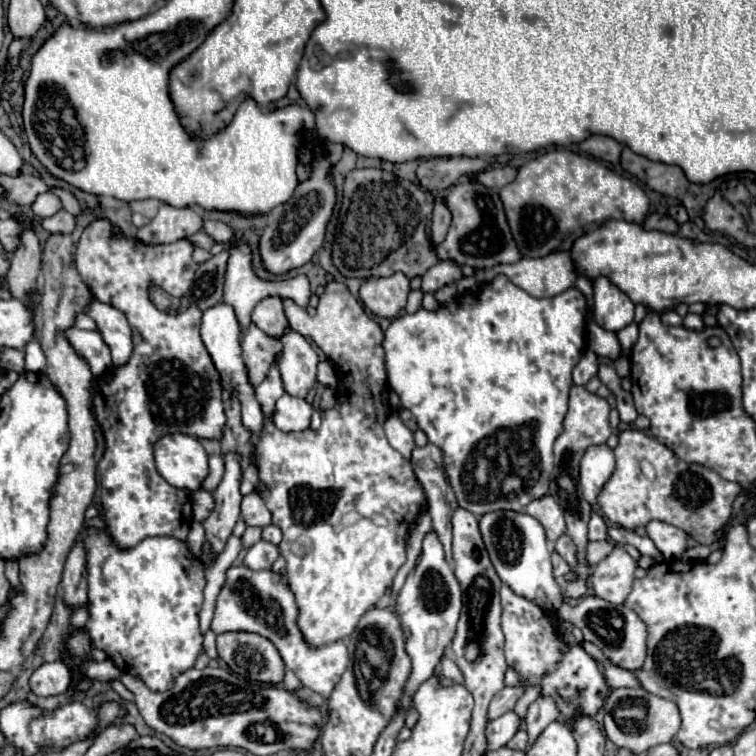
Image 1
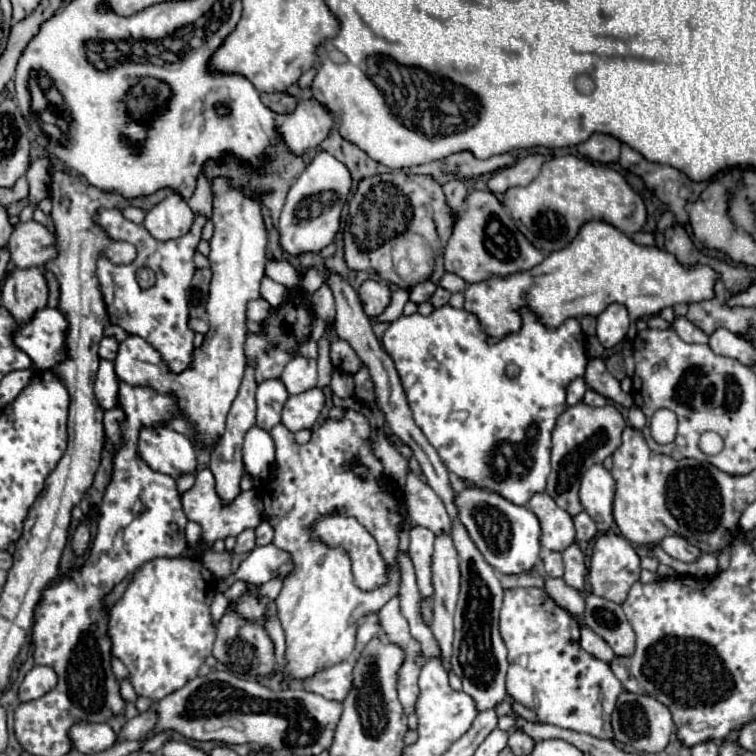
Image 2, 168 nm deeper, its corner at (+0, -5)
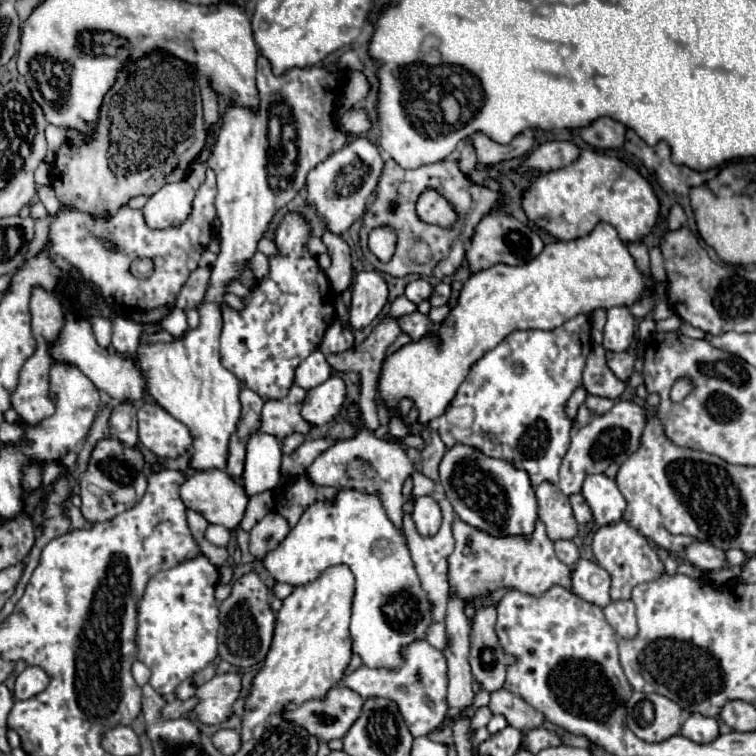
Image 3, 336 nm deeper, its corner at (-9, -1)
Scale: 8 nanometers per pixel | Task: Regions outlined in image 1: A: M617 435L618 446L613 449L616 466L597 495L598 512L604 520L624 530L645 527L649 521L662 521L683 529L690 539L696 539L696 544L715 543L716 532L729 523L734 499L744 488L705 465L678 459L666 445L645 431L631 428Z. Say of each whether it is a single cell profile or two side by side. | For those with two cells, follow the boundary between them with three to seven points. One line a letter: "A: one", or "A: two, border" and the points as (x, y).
A: one

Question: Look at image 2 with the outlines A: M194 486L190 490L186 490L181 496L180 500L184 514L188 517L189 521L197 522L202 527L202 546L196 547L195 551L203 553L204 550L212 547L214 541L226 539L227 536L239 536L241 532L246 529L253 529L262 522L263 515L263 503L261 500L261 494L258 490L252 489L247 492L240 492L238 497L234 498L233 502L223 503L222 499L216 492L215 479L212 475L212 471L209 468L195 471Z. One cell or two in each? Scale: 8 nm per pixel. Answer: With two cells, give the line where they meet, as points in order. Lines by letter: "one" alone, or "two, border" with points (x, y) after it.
A: one

